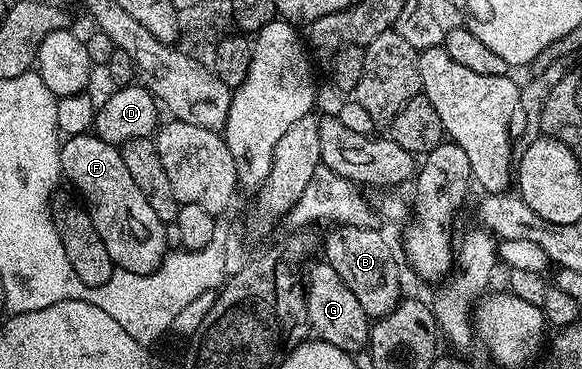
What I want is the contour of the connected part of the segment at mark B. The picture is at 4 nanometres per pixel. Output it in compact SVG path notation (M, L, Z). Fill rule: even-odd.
M336 225L332 232L322 239L322 255L328 264L346 281L346 289L358 297L358 305L368 314L369 320L375 321L386 317L399 305L400 271L396 268L396 259L392 256L392 247L384 240L384 235L371 227L345 227Z

